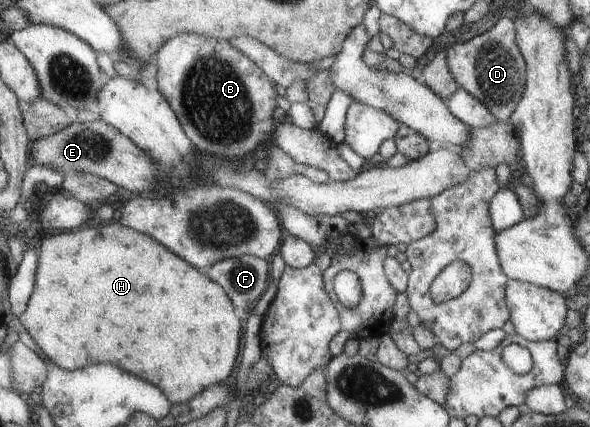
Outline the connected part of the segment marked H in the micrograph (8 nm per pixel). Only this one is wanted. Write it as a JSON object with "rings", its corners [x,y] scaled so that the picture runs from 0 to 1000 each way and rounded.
{"rings":[[[197,518],[186,527],[176,527],[176,532],[142,532],[142,536],[136,532],[131,539],[97,550],[80,550],[68,574],[64,597],[58,677],[46,710],[46,721],[31,745],[51,789],[64,806],[66,827],[100,862],[125,869],[156,852],[186,850],[186,855],[207,859],[210,869],[229,881],[234,878],[237,888],[247,888],[251,897],[261,899],[280,918],[281,934],[292,948],[322,939],[354,902],[386,890],[390,874],[397,869],[400,831],[407,817],[403,794],[407,794],[410,766],[407,766],[407,747],[397,738],[395,703],[388,698],[388,689],[380,681],[375,665],[358,656],[344,635],[331,628],[327,618],[320,618],[280,574],[268,569],[268,562],[263,562],[259,553],[231,541],[227,534]]]}

